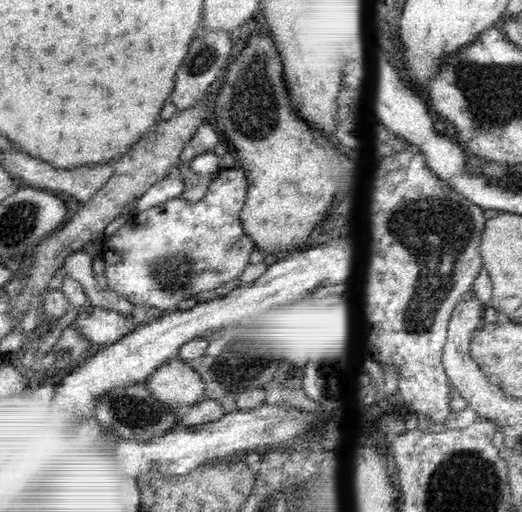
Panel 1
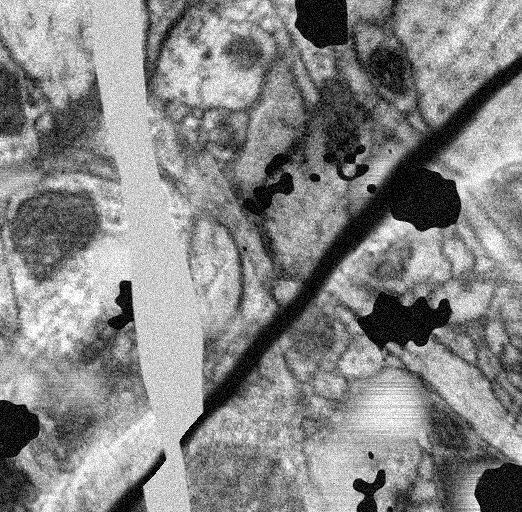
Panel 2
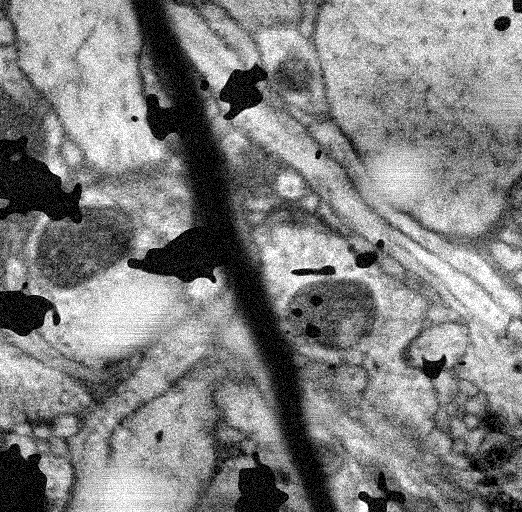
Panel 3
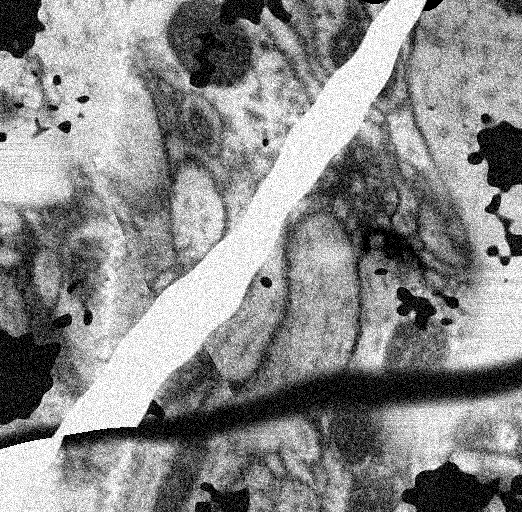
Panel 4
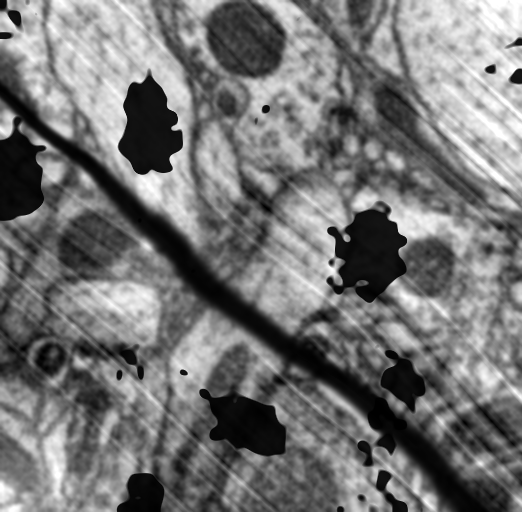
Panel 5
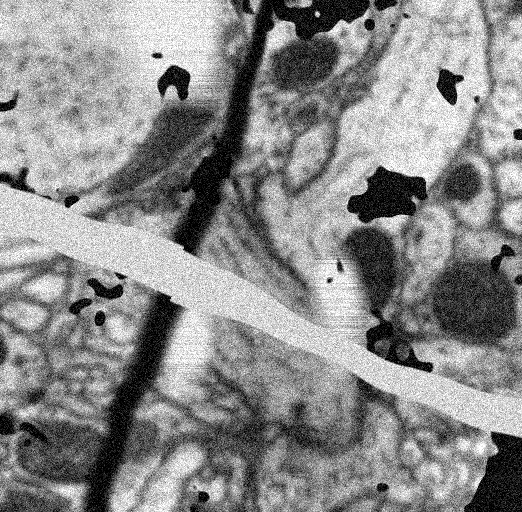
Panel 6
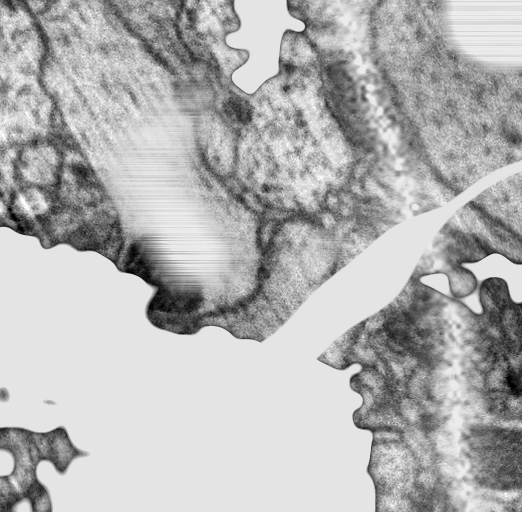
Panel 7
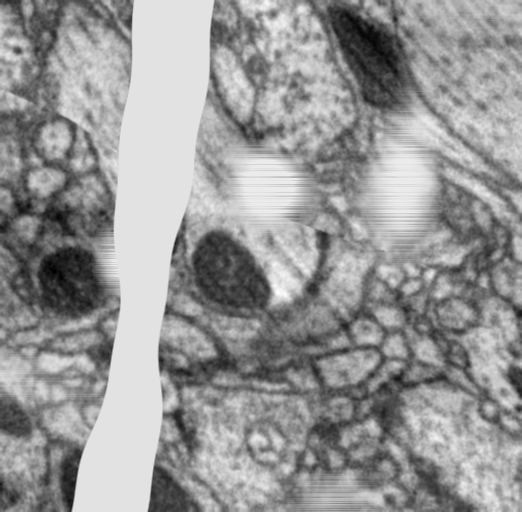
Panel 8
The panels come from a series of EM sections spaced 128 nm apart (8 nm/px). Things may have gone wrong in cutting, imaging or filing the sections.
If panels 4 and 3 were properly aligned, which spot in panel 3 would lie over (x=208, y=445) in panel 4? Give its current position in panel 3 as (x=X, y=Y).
(x=183, y=446)

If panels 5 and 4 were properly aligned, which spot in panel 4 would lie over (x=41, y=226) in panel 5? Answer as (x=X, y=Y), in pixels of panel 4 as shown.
(x=8, y=312)

